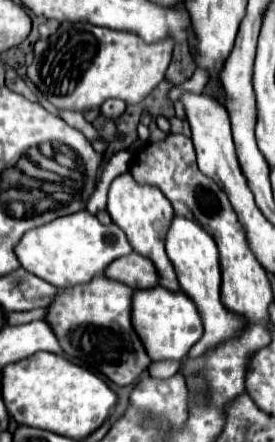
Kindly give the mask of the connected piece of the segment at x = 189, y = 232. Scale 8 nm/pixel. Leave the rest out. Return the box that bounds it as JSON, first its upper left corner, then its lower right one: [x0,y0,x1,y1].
[166,215,244,357]

